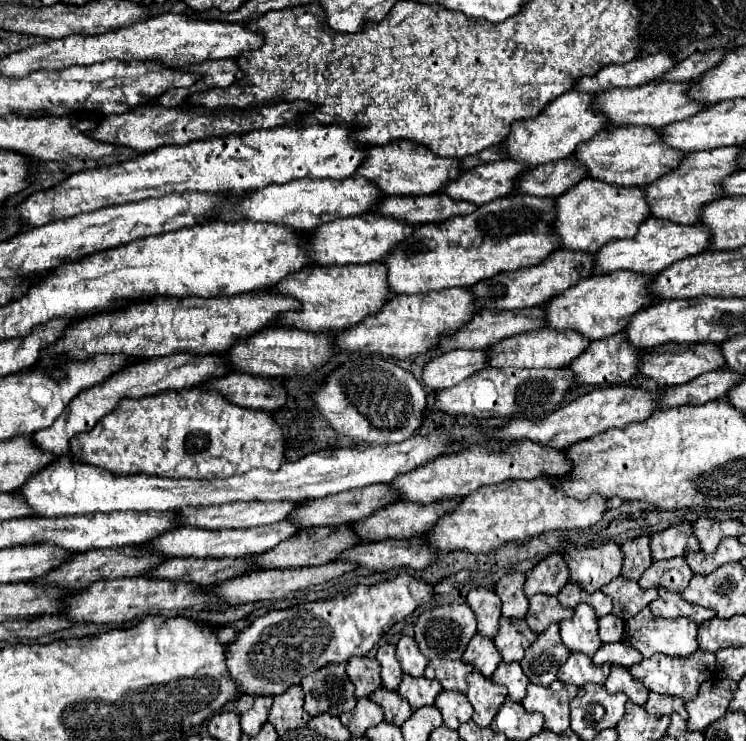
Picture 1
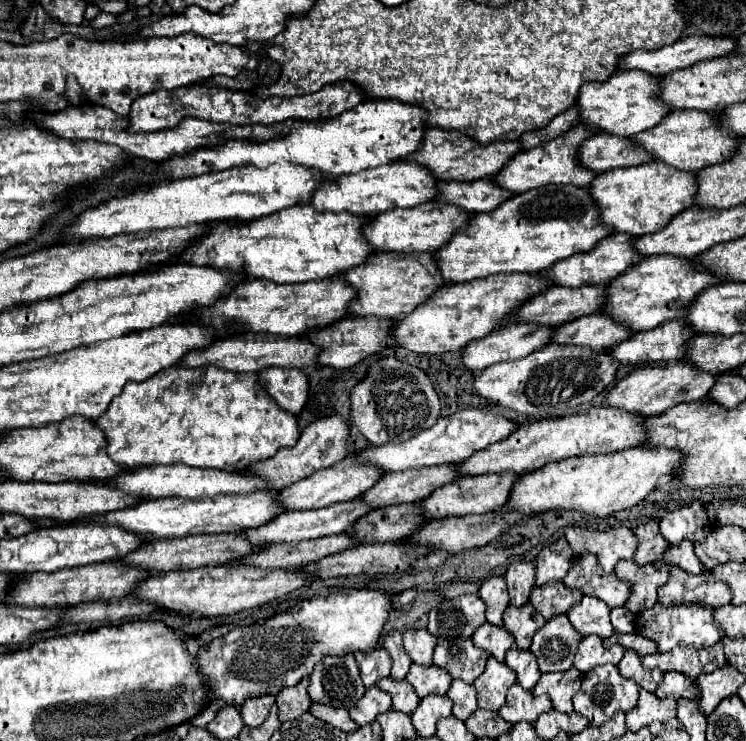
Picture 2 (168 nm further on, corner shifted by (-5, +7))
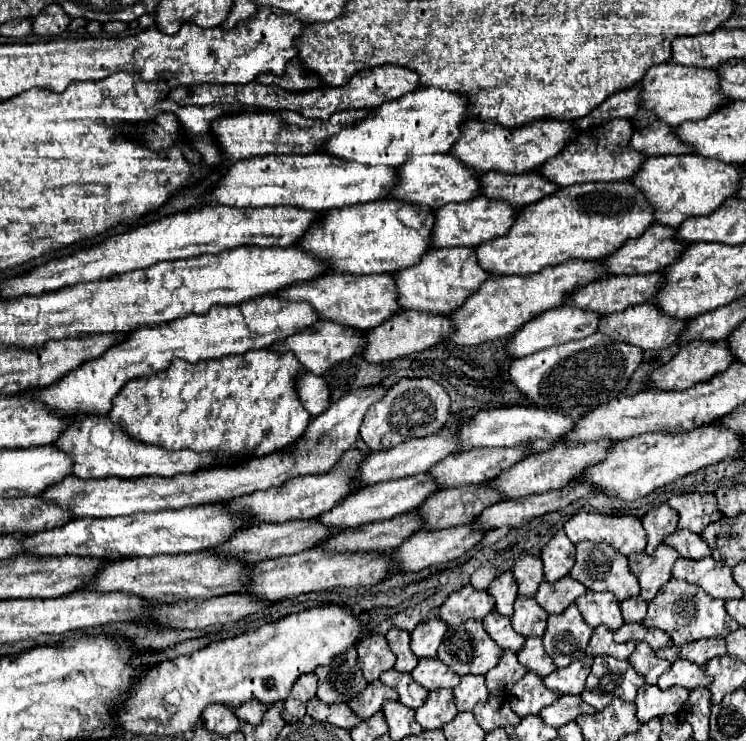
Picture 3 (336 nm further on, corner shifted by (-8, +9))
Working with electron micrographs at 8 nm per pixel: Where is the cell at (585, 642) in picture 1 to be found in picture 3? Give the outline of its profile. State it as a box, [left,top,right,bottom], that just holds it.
[576,592,624,630]

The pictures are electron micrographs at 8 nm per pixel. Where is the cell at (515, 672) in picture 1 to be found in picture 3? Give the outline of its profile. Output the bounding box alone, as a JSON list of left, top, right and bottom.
[516,638,556,678]

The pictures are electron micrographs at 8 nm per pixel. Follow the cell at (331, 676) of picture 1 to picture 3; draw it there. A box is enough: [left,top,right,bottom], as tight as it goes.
[316,650,368,704]

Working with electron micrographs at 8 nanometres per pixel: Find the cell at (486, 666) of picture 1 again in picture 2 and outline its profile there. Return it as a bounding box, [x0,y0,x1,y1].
[473,622,513,660]

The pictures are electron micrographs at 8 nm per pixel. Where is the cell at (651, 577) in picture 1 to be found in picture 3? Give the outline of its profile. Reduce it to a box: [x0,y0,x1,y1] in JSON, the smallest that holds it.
[664,530,710,560]

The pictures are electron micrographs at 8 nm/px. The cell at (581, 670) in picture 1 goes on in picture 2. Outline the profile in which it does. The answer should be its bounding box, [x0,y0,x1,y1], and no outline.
[573,634,625,672]

